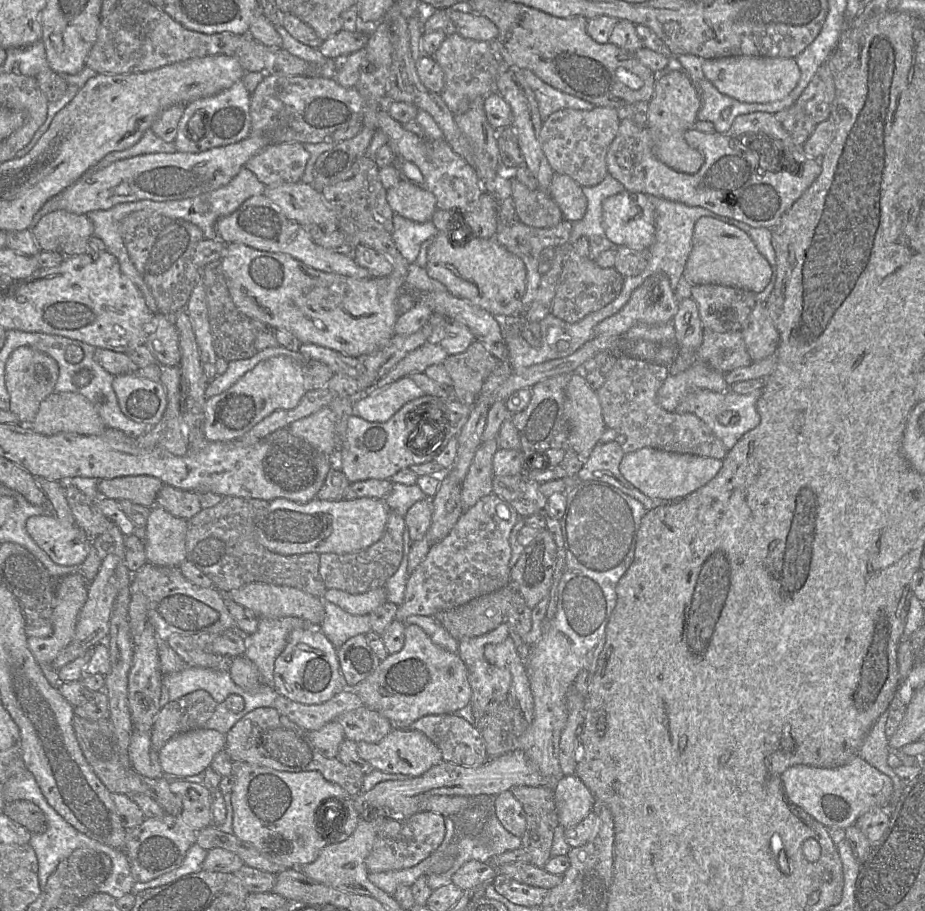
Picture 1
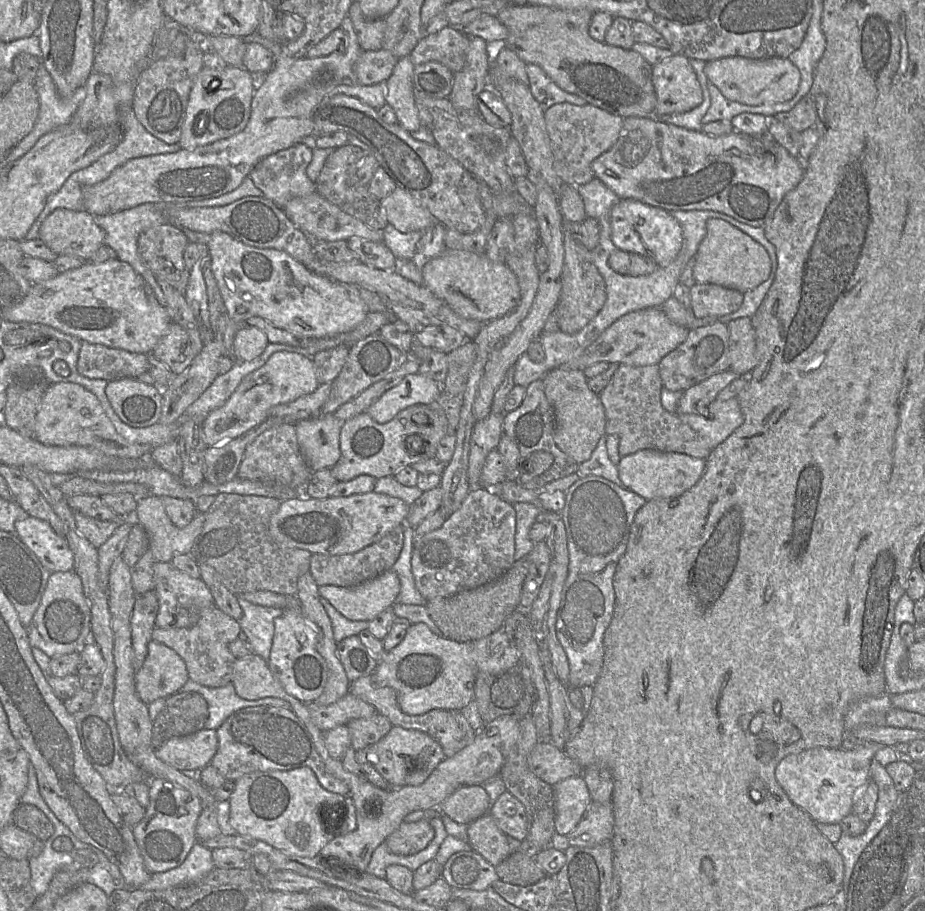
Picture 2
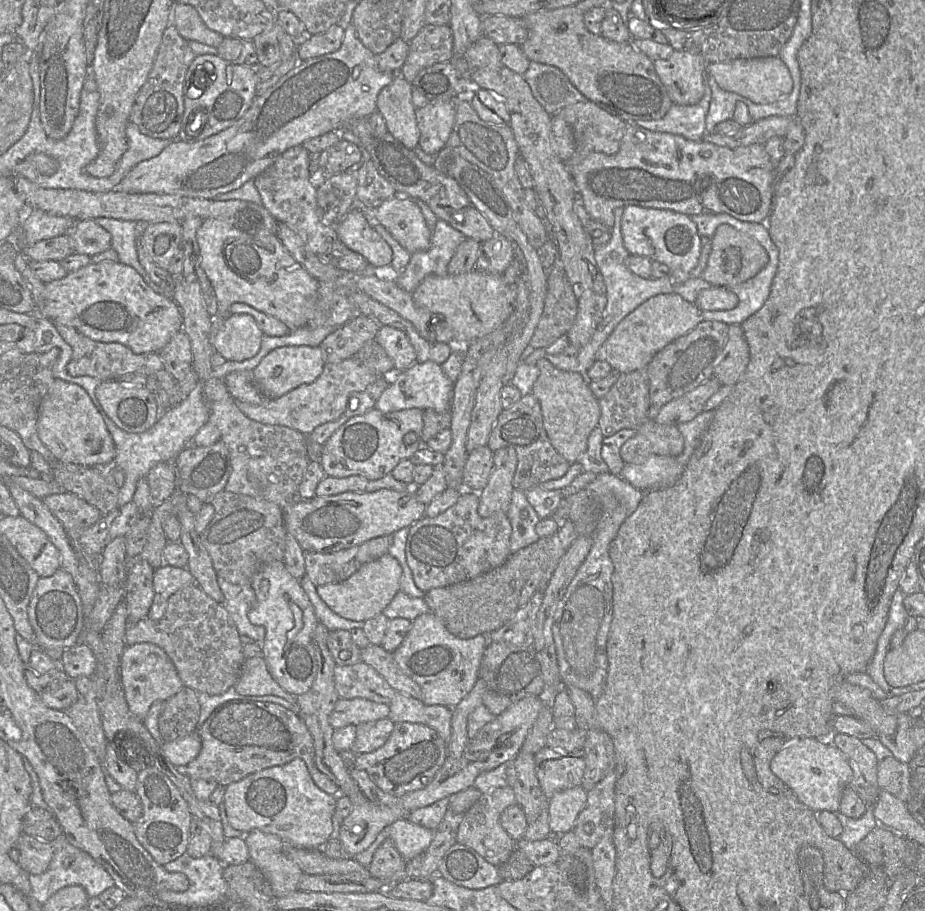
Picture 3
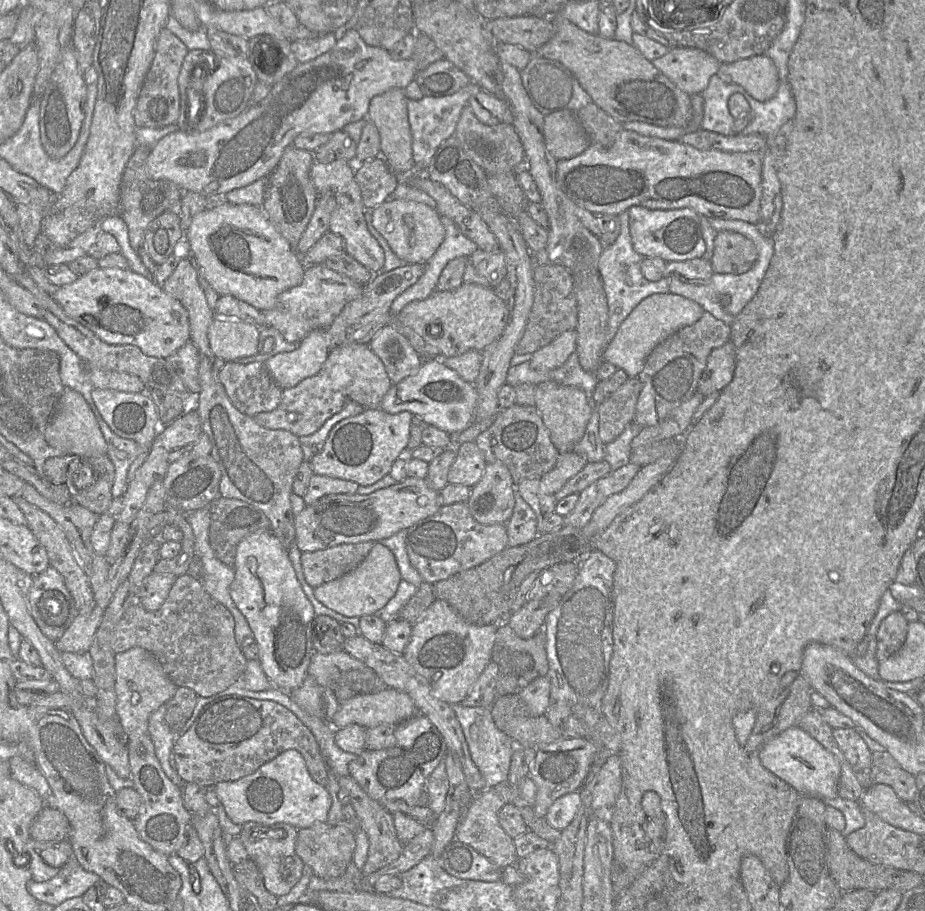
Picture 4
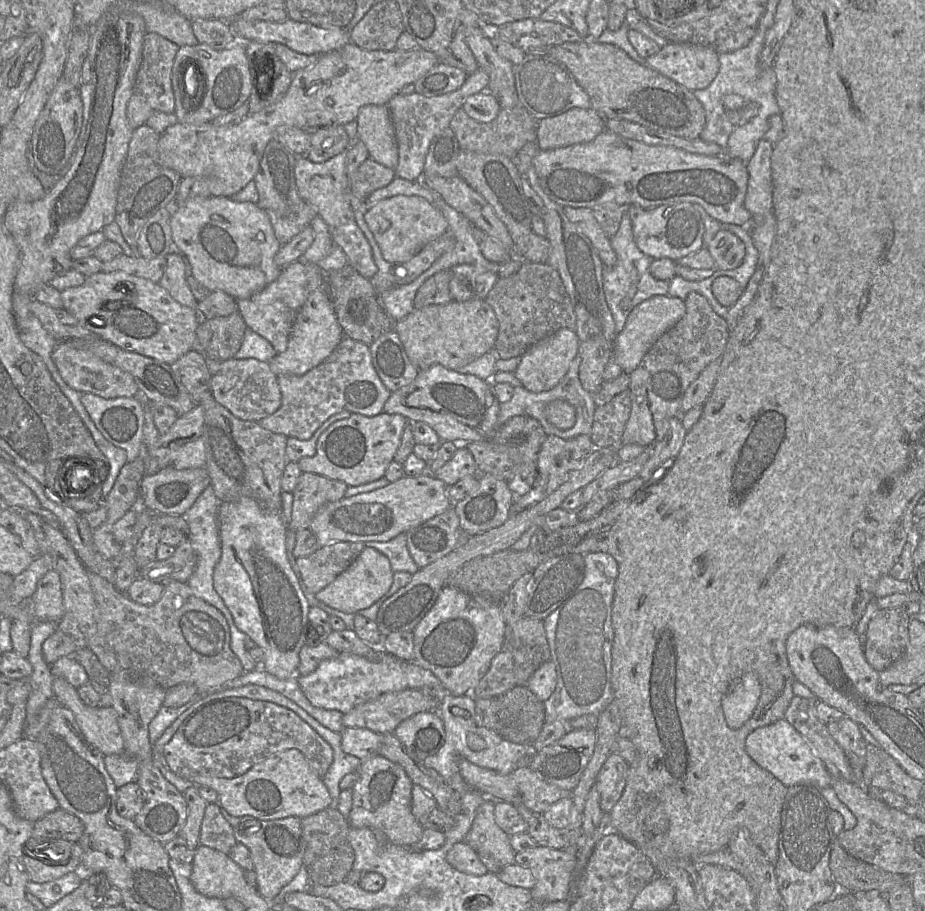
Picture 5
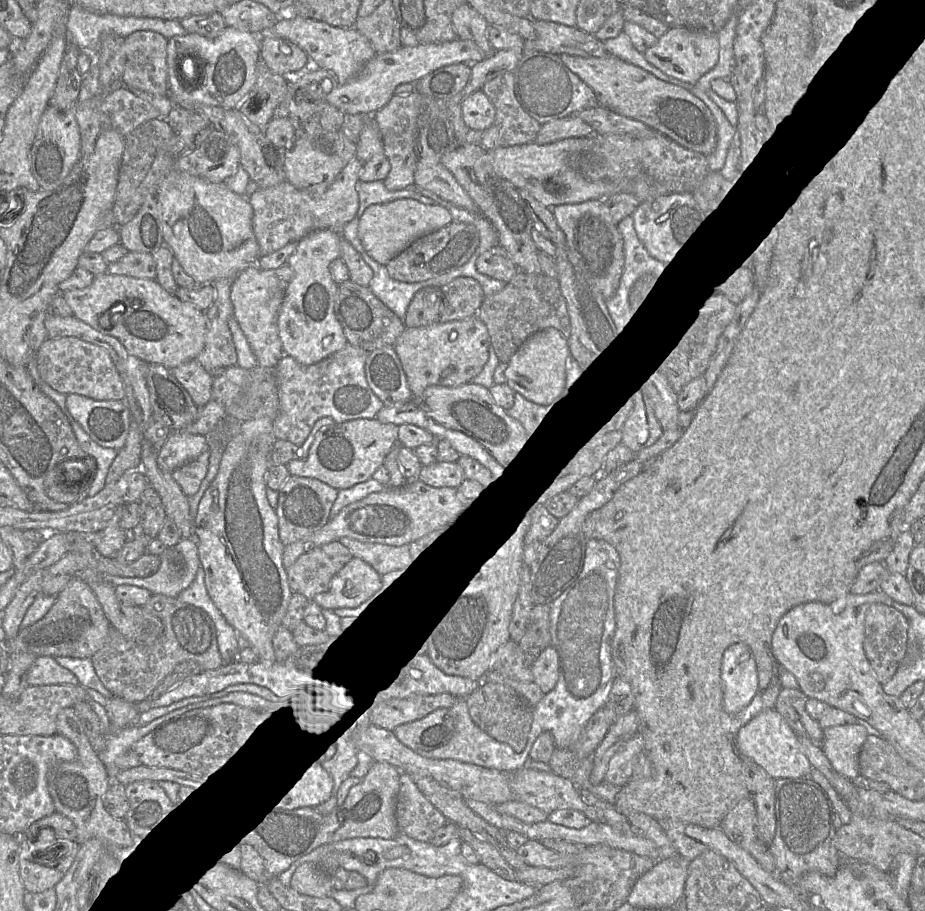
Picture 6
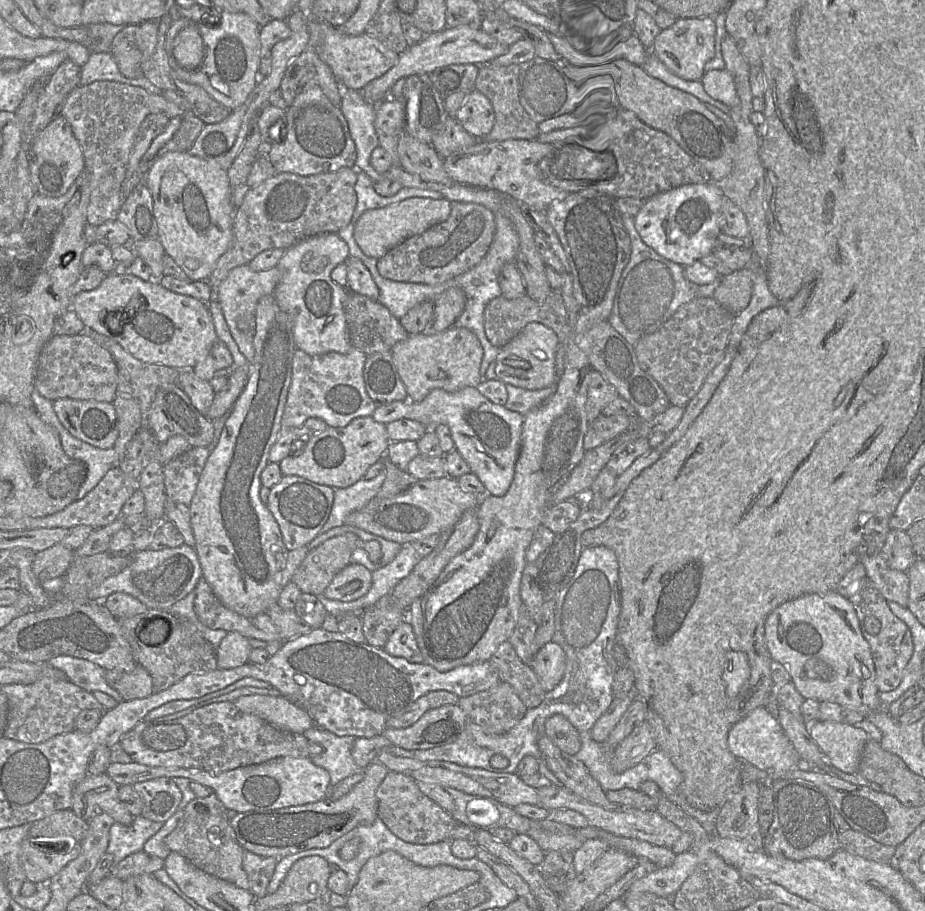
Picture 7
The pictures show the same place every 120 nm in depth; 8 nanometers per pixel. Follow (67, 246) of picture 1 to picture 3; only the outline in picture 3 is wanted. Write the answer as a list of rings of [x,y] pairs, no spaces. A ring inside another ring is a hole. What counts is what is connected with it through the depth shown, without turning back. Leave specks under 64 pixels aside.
[[[94,220],[78,221],[66,234],[72,237],[77,254],[92,257],[105,252],[112,245],[111,234]]]

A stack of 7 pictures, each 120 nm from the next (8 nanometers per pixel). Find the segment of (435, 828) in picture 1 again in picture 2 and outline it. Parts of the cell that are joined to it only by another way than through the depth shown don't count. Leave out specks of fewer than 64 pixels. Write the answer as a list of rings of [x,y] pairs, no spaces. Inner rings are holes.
[[[429,819],[416,822],[403,821],[386,838],[385,843],[388,849],[396,855],[413,855],[425,849],[433,840],[434,835],[435,831]]]

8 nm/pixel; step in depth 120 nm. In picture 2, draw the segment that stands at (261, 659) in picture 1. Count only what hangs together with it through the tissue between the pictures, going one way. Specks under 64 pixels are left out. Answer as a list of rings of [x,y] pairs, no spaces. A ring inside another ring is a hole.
[[[241,595],[236,596],[243,611],[238,623],[248,637],[253,654],[268,661],[274,636],[274,620],[284,614],[285,610],[257,605]]]

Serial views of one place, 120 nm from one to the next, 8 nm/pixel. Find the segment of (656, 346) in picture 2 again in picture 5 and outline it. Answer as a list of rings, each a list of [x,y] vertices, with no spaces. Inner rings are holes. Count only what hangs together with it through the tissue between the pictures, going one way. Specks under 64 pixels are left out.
[[[656,295],[638,304],[629,314],[623,330],[617,334],[612,357],[623,372],[630,374],[644,355],[667,330],[672,328],[686,313],[684,300],[670,295]]]

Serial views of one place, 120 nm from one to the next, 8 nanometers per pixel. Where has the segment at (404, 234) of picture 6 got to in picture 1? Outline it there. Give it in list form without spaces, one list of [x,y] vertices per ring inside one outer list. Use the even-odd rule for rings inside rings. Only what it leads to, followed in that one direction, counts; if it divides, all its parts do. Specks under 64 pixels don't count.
[[[401,180],[387,190],[386,198],[395,214],[417,223],[431,221],[437,209],[434,194]]]

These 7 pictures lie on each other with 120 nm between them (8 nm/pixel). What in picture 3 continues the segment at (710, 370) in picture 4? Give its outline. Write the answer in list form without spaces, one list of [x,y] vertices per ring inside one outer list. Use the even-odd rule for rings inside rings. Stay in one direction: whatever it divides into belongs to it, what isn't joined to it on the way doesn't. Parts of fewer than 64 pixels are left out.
[[[731,324],[728,339],[714,368],[721,385],[734,386],[749,363],[749,347],[740,324]]]

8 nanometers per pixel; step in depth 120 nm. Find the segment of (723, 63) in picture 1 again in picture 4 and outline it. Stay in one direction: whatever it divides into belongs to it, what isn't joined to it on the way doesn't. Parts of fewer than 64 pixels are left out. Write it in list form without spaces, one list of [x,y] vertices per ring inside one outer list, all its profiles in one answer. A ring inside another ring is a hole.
[[[767,55],[721,64],[718,75],[726,83],[740,85],[760,102],[774,97],[780,85],[777,68]]]

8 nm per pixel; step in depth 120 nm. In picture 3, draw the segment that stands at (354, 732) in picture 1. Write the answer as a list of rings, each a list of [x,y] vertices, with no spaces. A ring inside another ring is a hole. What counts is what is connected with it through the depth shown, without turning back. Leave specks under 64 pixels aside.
[[[390,718],[362,723],[356,726],[356,738],[352,747],[355,754],[370,753],[383,746],[395,723]]]

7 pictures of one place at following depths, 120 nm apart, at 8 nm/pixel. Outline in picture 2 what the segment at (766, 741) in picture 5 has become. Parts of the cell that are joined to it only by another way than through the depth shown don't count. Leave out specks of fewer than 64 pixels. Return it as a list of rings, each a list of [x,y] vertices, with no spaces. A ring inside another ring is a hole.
[[[856,743],[853,748],[844,749],[840,748],[812,748],[805,750],[799,754],[791,754],[784,757],[776,766],[775,768],[775,778],[780,785],[780,787],[784,790],[787,794],[791,802],[796,805],[798,808],[802,809],[806,812],[814,821],[815,823],[824,823],[824,824],[836,824],[839,823],[844,817],[852,812],[853,803],[859,796],[859,794],[864,790],[866,785],[871,780],[870,775],[870,762],[873,759],[876,751],[881,747],[886,746],[880,743]]]

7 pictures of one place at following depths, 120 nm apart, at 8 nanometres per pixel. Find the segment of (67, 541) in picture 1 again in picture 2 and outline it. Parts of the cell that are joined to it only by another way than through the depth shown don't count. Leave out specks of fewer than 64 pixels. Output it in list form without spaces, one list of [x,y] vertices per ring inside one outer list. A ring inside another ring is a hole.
[[[29,516],[15,523],[15,534],[49,572],[74,569],[74,555],[66,538],[57,534],[48,522]]]

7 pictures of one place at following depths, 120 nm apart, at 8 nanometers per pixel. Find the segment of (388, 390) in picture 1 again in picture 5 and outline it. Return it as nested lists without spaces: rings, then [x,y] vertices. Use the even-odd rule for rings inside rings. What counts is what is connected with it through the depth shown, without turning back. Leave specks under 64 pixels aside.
[[[432,365],[419,371],[411,384],[392,392],[383,412],[401,414],[410,422],[424,422],[442,441],[466,446],[471,442],[486,440],[494,434],[499,427],[499,405],[491,381],[462,374],[442,365]]]

